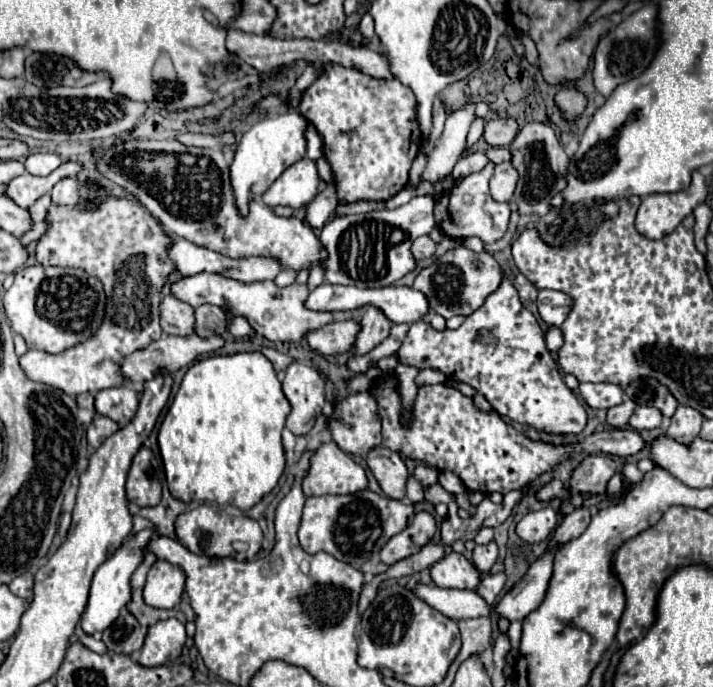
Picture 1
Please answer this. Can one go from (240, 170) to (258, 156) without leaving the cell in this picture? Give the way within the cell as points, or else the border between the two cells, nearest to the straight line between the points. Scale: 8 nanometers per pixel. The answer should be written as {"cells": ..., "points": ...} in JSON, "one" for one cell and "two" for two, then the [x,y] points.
{"cells":"one","points":[[249,166]]}

